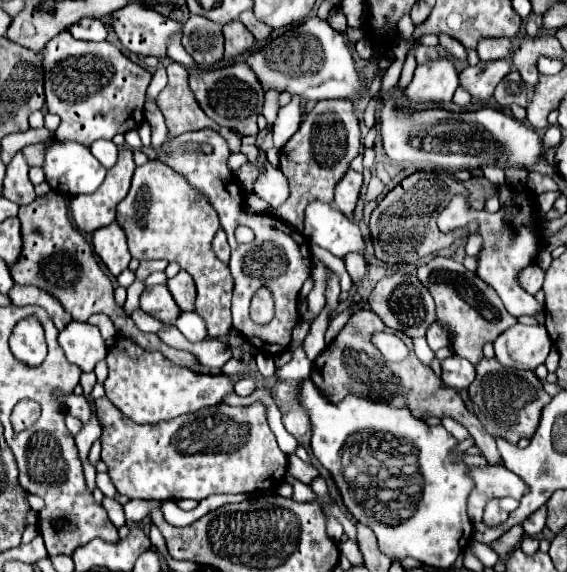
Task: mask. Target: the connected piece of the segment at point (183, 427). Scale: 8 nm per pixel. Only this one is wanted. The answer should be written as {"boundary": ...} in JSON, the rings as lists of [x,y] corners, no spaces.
{"boundary":[[[106,396],[96,400],[98,422],[102,426],[102,462],[108,466],[108,476],[118,494],[144,500],[204,500],[212,494],[254,494],[278,488],[286,474],[286,454],[278,448],[276,436],[268,426],[266,408],[256,402],[252,406],[228,406],[216,404],[198,410],[196,414],[184,414],[170,422],[160,424],[134,424],[128,420]]]}

